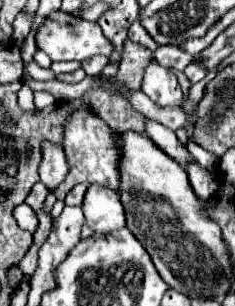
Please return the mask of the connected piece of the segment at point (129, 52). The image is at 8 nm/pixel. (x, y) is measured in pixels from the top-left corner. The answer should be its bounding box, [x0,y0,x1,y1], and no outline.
[110,39,150,89]

